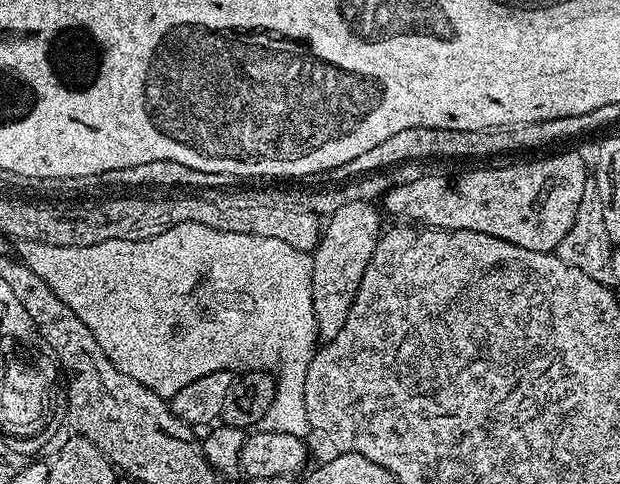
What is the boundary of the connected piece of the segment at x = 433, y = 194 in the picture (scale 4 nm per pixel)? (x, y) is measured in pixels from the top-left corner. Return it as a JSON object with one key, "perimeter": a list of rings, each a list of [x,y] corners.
{"perimeter":[[[560,153],[557,157],[540,157],[537,161],[524,161],[521,165],[504,165],[501,169],[472,169],[464,173],[451,185],[444,177],[416,177],[409,185],[396,185],[384,197],[383,212],[393,213],[396,219],[407,219],[412,223],[419,223],[424,227],[434,229],[469,229],[470,231],[482,231],[486,235],[494,235],[498,239],[506,239],[506,243],[514,243],[518,247],[526,247],[526,251],[542,251],[551,253],[562,242],[566,231],[574,223],[574,215],[578,215],[578,203],[582,203],[582,191],[586,191],[586,183],[590,180],[590,169],[584,166],[584,161],[576,153]]]}

